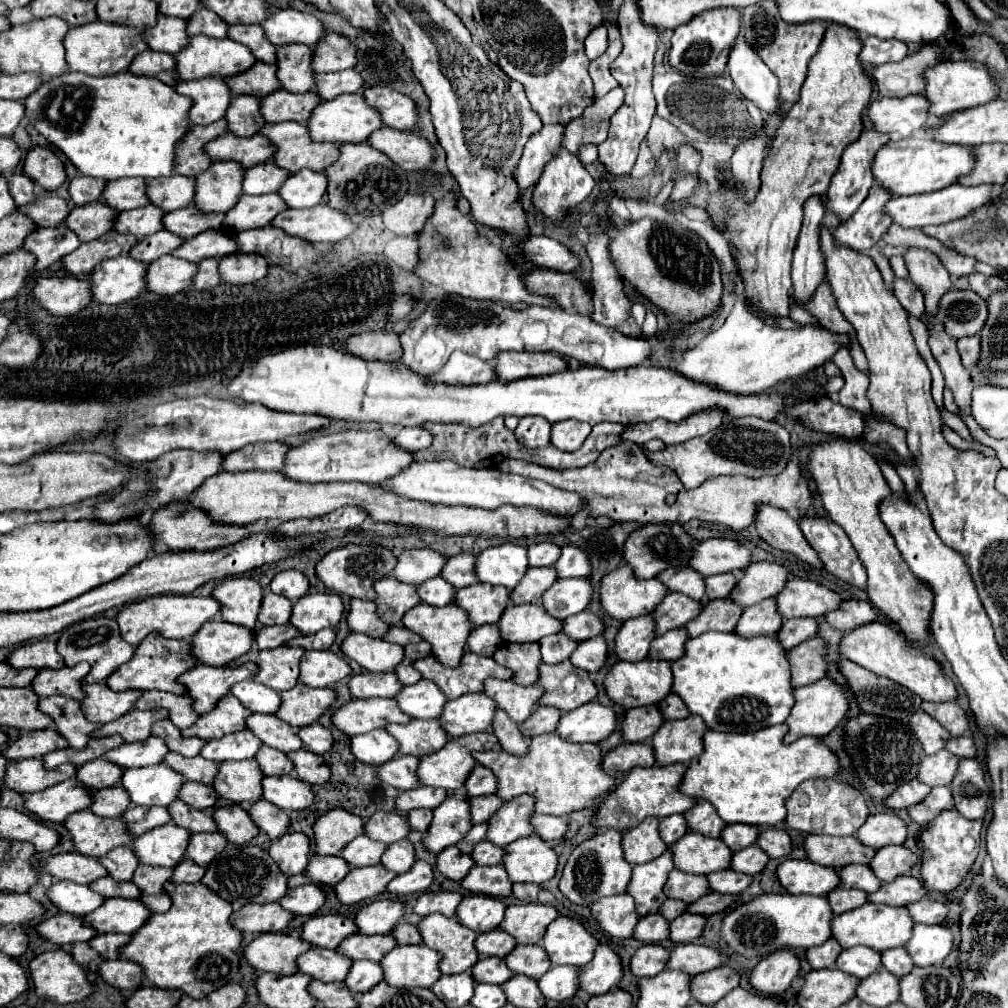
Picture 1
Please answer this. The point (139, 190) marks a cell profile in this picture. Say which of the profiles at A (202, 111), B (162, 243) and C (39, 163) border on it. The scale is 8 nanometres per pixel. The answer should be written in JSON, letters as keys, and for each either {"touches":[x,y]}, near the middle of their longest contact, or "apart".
{"A":"apart","B":"apart","C":"apart"}

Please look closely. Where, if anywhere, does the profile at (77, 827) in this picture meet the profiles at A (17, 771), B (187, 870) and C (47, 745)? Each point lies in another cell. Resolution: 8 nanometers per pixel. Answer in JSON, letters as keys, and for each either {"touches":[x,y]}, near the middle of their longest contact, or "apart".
{"A":"apart","B":"apart","C":"apart"}

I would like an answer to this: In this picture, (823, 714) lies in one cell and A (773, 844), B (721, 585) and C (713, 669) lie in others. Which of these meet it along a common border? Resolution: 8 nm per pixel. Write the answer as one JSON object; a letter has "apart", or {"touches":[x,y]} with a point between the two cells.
{"A":"apart","B":"apart","C":{"touches":[793,705]}}

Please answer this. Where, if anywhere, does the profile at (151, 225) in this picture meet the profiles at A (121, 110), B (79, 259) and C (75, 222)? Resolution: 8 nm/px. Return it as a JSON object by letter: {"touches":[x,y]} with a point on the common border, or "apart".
{"A":"apart","B":{"touches":[126,233]},"C":{"touches":[115,220]}}

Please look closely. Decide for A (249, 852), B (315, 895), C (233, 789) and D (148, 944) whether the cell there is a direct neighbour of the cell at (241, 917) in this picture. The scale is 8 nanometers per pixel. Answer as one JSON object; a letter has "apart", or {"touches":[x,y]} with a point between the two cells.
{"A":{"touches":[258,903]},"B":{"touches":[285,908]},"C":"apart","D":{"touches":[234,925]}}

